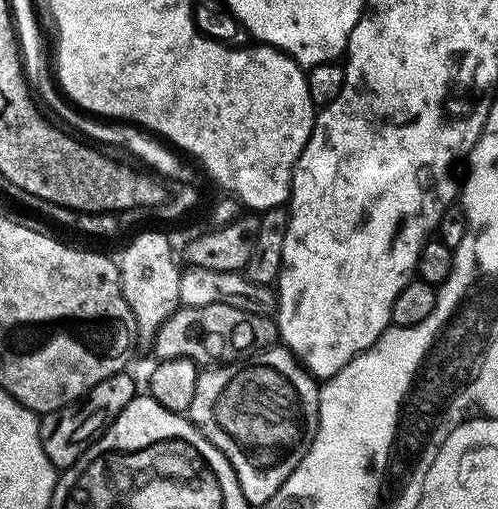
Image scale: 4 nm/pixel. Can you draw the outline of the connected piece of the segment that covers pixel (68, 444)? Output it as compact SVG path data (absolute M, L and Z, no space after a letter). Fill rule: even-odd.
M123 372L108 376L108 380L100 380L100 384L96 384L87 394L80 396L75 402L69 402L64 408L41 415L38 427L44 456L48 456L55 468L72 465L107 430L111 422L117 422L121 414L126 413L135 397L134 378L130 372Z

